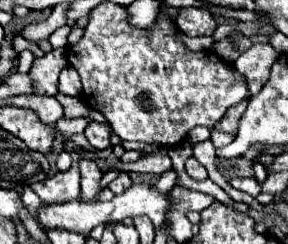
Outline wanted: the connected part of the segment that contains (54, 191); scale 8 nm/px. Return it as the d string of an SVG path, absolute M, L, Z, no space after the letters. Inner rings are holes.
M73 149L73 163L67 171L57 171L55 175L31 185L43 203L67 203L79 197L79 157L85 157L85 153Z

